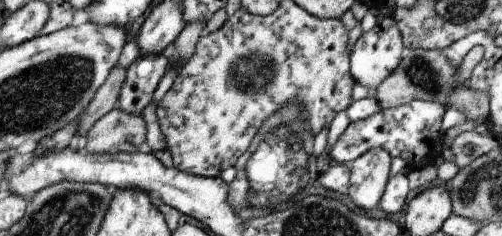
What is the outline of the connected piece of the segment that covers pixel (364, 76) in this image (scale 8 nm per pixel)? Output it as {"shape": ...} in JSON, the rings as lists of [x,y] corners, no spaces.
{"shape":[[[391,16],[378,19],[374,27],[361,34],[350,49],[348,58],[350,74],[354,83],[368,89],[372,95],[378,83],[381,83],[396,68],[398,61],[402,58],[403,48],[402,39],[394,19]]]}

